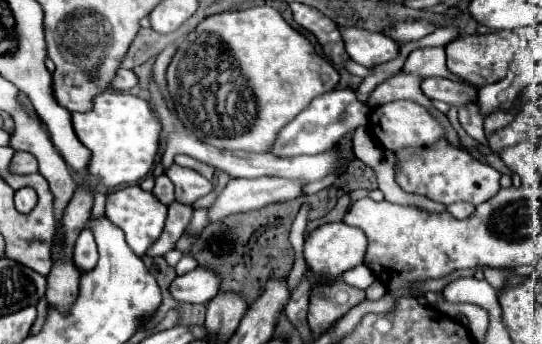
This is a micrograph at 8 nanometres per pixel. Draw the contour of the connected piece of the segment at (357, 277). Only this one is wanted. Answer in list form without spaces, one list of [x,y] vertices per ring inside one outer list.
[[[361,264],[361,266],[355,266],[351,272],[341,274],[341,280],[345,284],[349,284],[349,286],[355,286],[355,288],[365,290],[365,288],[371,286],[371,282],[375,280],[375,276],[373,276],[373,272],[365,264]]]

